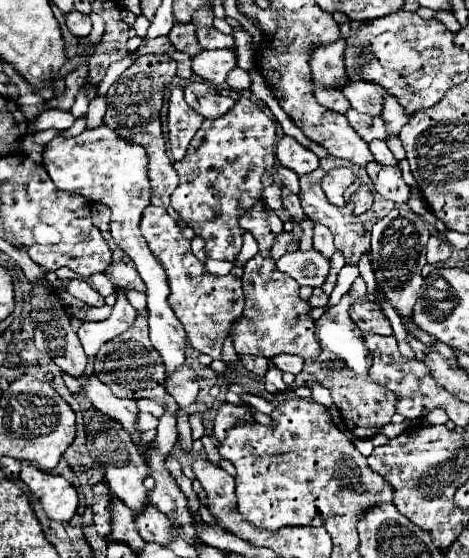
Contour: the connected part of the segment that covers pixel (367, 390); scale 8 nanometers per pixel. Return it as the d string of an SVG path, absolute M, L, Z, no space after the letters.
M362 276L356 278L352 290L340 300L340 304L330 306L318 320L316 320L316 338L322 346L322 352L316 360L306 360L304 370L296 376L296 382L290 386L290 392L296 386L306 386L308 380L320 382L330 390L334 406L340 410L344 426L356 436L356 438L374 438L376 434L382 434L382 428L390 424L390 418L396 412L396 394L380 384L374 384L368 376L368 370L372 366L372 354L368 346L364 344L364 332L358 330L358 326L348 316L348 308L356 298L362 298L366 294L366 282Z

